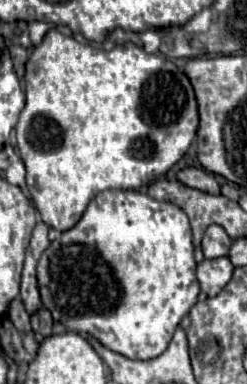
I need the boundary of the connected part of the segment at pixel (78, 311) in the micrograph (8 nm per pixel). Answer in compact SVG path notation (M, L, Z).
M105 190L93 198L81 220L41 254L37 284L43 306L67 330L91 334L105 348L133 360L157 358L199 296L189 218L179 206L157 202L137 190Z

